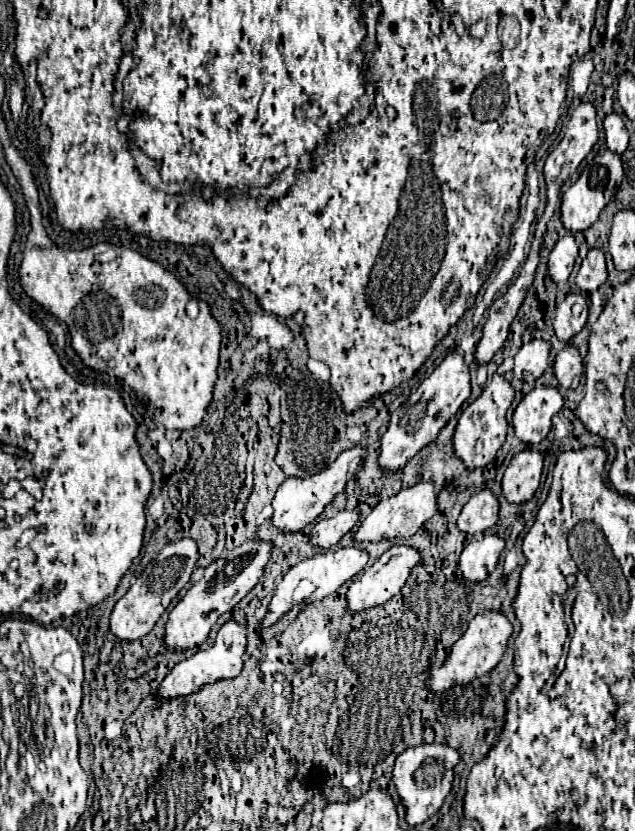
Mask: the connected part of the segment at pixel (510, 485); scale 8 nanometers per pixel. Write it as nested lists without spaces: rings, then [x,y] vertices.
[[[522,450],[510,460],[502,476],[502,492],[508,502],[522,504],[534,496],[542,474],[542,462],[544,458],[536,450]]]

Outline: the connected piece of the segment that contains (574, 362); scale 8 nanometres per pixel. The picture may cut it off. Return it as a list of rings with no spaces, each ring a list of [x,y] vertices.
[[[566,346],[554,358],[554,376],[562,388],[576,388],[582,376],[582,358],[578,348]]]

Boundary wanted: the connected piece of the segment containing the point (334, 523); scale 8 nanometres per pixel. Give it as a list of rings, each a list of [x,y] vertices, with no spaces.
[[[344,510],[338,512],[332,518],[322,518],[316,522],[316,526],[310,532],[310,544],[314,548],[328,550],[338,544],[338,540],[352,530],[352,526],[358,522],[358,512],[354,510]]]

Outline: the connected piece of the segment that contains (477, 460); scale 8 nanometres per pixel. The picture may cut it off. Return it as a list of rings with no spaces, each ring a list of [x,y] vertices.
[[[494,374],[490,384],[484,386],[482,394],[460,414],[452,442],[454,442],[454,454],[464,462],[468,470],[484,468],[488,462],[494,460],[496,452],[500,450],[506,438],[506,426],[508,426],[506,410],[510,408],[512,400],[514,400],[514,388],[510,386],[510,382],[504,376]]]

